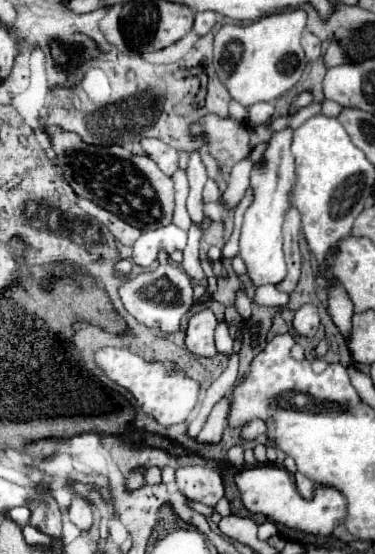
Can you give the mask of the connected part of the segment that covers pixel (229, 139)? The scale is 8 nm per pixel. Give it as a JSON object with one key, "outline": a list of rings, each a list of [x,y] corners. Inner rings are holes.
{"outline":[[[206,115],[194,123],[192,133],[206,133],[208,149],[216,157],[222,173],[230,173],[232,165],[250,155],[248,147],[248,129],[246,125],[236,123],[232,117],[222,119],[218,115]]]}

